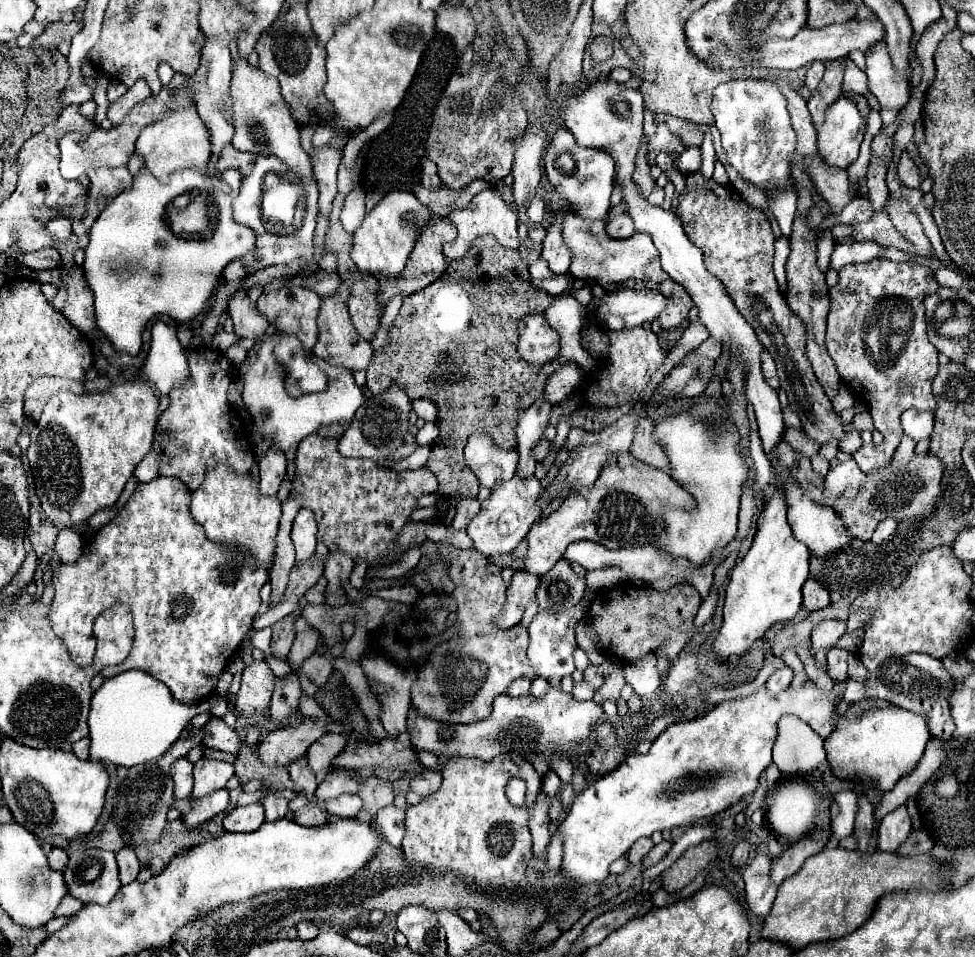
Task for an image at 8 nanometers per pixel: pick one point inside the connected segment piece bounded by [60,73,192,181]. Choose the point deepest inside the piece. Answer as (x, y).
(113, 148)

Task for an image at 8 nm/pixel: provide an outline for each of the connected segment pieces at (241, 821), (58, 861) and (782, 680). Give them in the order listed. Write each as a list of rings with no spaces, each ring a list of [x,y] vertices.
[[[262,803],[246,805],[246,807],[234,807],[224,817],[224,829],[230,833],[250,833],[258,831],[264,823],[264,807]]]
[[[52,847],[52,851],[48,853],[48,865],[54,869],[54,871],[64,871],[68,863],[68,855],[64,849],[58,849],[58,847]]]
[[[780,667],[780,669],[776,669],[772,675],[770,675],[770,679],[766,681],[766,685],[768,687],[788,687],[790,685],[790,681],[792,681],[792,669],[790,667]]]

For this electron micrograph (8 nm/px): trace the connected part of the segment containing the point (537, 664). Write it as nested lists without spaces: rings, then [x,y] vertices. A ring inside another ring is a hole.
[[[578,603],[566,613],[550,613],[550,611],[538,611],[534,619],[528,625],[530,633],[530,645],[528,645],[528,661],[532,663],[534,671],[542,679],[562,679],[566,675],[574,673],[574,649],[576,649],[576,637],[574,637],[574,623],[586,619],[588,615],[588,603]]]

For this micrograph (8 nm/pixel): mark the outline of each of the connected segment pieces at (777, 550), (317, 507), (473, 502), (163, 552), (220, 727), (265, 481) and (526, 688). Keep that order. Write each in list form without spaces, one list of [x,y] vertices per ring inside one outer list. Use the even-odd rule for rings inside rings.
[[[776,491],[774,497],[770,501],[766,501],[766,505],[764,505],[764,511],[762,511],[760,521],[758,521],[758,533],[754,537],[750,551],[734,567],[734,571],[730,575],[730,583],[726,587],[722,627],[720,627],[720,631],[714,639],[714,645],[712,645],[712,653],[716,655],[718,661],[732,661],[734,657],[746,655],[752,649],[754,641],[762,639],[772,625],[786,623],[786,621],[792,621],[796,617],[798,609],[802,607],[802,585],[808,579],[808,557],[810,557],[808,547],[804,547],[804,543],[800,543],[792,535],[792,529],[786,521],[784,495],[782,495],[782,491]]]
[[[316,433],[300,441],[296,465],[298,471],[292,493],[298,493],[302,507],[314,511],[318,539],[322,539],[328,549],[340,547],[352,559],[362,557],[368,563],[374,563],[392,551],[398,533],[416,507],[416,499],[434,493],[438,487],[436,477],[426,467],[398,473],[382,469],[370,459],[346,459],[338,453],[338,443]]]
[[[462,497],[456,503],[456,517],[452,521],[452,527],[456,529],[466,529],[468,521],[480,511],[480,501],[474,497]]]
[[[156,477],[150,483],[138,483],[120,515],[96,531],[94,539],[74,563],[58,567],[58,577],[52,579],[56,589],[50,611],[52,629],[68,647],[72,661],[78,667],[88,667],[96,651],[96,639],[92,635],[94,619],[116,603],[130,605],[136,631],[132,651],[124,665],[104,669],[104,677],[142,669],[164,683],[176,701],[192,705],[214,693],[220,673],[228,667],[252,629],[252,621],[262,603],[260,589],[268,577],[268,567],[258,567],[240,547],[224,547],[204,535],[204,529],[190,515],[190,491],[180,479]]]
[[[212,717],[204,725],[204,743],[210,749],[226,751],[232,755],[240,751],[240,737],[236,735],[236,731],[230,729],[222,719],[216,719],[216,717]]]
[[[270,447],[258,461],[258,465],[260,465],[260,493],[276,495],[286,475],[286,455],[276,447]]]
[[[520,677],[520,679],[516,679],[510,687],[508,687],[508,695],[510,697],[522,697],[522,695],[528,695],[530,693],[530,679],[526,679],[526,677]]]

